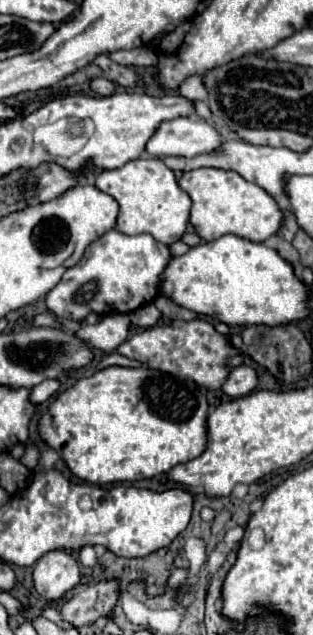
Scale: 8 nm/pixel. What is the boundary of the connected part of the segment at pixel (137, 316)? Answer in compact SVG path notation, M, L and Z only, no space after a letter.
M153 302L143 304L141 308L133 310L129 316L131 316L131 322L135 328L153 328L161 320L161 312L155 308Z

